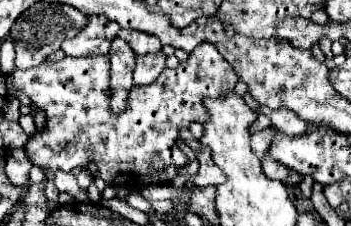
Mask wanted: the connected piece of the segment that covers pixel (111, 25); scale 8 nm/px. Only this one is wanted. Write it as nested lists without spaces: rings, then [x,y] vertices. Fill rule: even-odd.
[[[92,16],[88,26],[72,40],[64,42],[62,50],[66,56],[102,56],[108,54],[112,38],[116,38],[120,26],[108,18]]]

